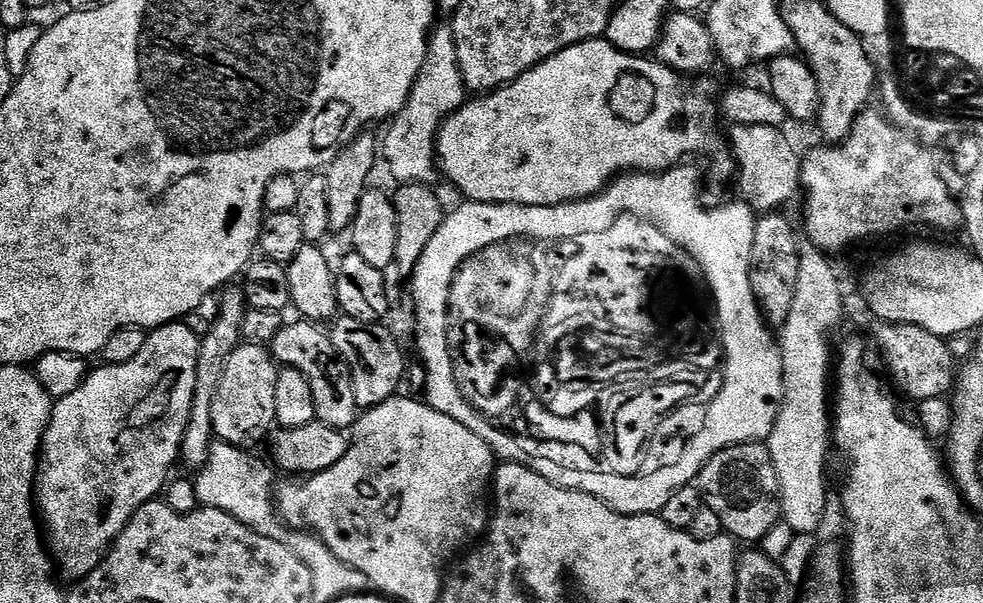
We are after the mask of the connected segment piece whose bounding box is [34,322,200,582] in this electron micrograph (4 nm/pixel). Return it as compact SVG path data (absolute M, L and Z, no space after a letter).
M177 322L175 324L164 324L161 328L153 328L148 332L145 344L142 346L142 350L134 358L130 358L130 362L122 362L121 364L104 364L99 366L100 368L93 367L89 371L88 375L84 377L84 381L78 386L78 390L73 390L71 394L66 394L66 398L55 401L52 406L52 417L48 423L48 429L44 435L44 441L40 444L40 465L36 467L36 490L34 493L34 503L38 509L38 520L42 525L43 535L46 537L46 547L54 561L55 567L59 569L61 573L65 572L66 575L72 579L72 582L79 582L88 576L104 561L104 555L107 554L109 548L116 540L116 537L120 535L121 530L130 522L132 515L137 512L144 504L150 500L155 500L165 491L166 485L169 483L170 475L168 471L172 467L177 467L180 458L180 447L182 446L182 438L184 437L184 431L188 425L188 419L190 418L190 410L192 409L192 403L194 402L194 382L196 381L196 371L198 370L198 350L200 349L200 337L194 334L194 330L188 328L187 323Z

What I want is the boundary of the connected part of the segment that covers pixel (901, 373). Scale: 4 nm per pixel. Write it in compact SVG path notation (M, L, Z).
M909 324L879 325L876 332L876 344L884 355L884 364L892 375L892 380L909 396L913 402L947 397L953 391L958 375L958 360L952 357L948 349L949 341L943 336L930 334L930 330L922 330L922 326Z

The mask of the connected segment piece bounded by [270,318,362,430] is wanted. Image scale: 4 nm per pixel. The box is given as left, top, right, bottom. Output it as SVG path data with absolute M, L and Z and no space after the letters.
M296 318L296 321L285 323L282 330L272 339L270 351L281 365L296 368L310 382L310 390L314 390L314 410L316 419L326 422L326 426L334 426L348 430L355 425L361 415L358 398L354 398L354 378L350 374L350 366L338 354L331 335L324 332L319 323Z

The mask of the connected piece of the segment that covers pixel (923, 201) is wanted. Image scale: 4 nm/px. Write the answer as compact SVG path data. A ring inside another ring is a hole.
M872 111L861 112L843 144L812 148L803 153L800 161L802 200L804 196L802 232L807 243L825 254L844 252L867 236L892 236L903 228L941 228L948 232L964 223L957 193L936 169L936 160L928 153L931 151L911 132L893 124L883 111Z

